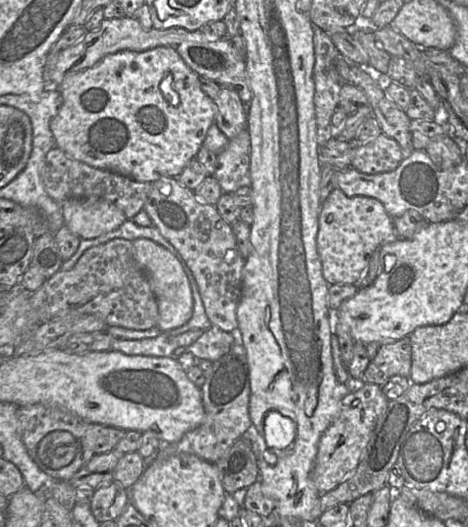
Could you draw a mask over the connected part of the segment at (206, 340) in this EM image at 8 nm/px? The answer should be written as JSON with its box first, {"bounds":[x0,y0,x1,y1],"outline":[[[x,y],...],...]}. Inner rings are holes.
{"bounds":[173,325,236,362],"outline":[[[212,325],[190,346],[177,348],[173,357],[177,358],[183,352],[189,352],[197,360],[214,362],[227,354],[236,341],[236,333],[225,332]]]}

